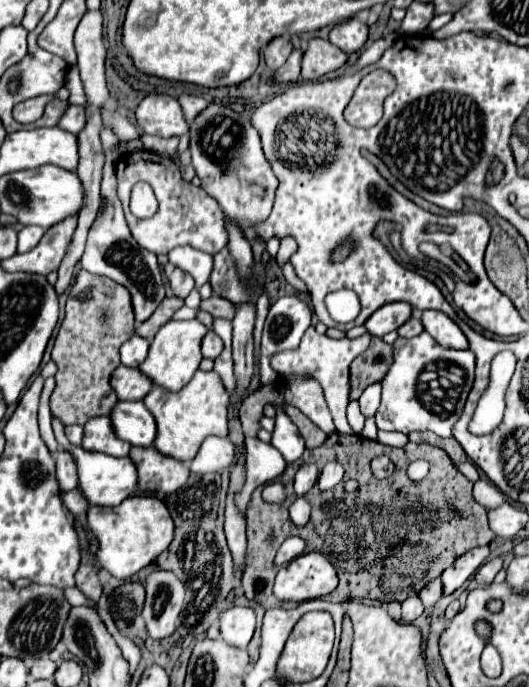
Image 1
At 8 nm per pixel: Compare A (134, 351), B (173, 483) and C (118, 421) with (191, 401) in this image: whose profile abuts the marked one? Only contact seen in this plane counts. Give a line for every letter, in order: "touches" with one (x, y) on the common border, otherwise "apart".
A: apart
B: touches (169, 455)
C: touches (154, 420)

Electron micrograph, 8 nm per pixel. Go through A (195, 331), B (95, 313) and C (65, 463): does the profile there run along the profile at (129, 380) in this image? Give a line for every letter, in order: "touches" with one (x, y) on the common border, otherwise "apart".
A: touches (146, 375)
B: touches (112, 386)
C: apart

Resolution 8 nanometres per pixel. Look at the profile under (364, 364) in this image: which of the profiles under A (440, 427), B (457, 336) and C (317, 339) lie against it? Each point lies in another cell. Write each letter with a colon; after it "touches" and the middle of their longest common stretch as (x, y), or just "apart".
A: touches (391, 363)
B: apart
C: touches (352, 362)

